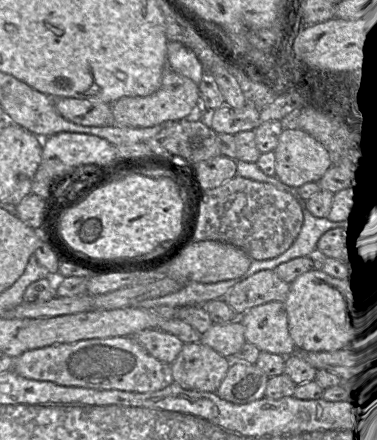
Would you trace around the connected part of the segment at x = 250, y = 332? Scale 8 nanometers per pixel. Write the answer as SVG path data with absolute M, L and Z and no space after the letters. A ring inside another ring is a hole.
M284 300L254 306L239 316L245 331L246 341L256 344L261 351L280 352L287 357L296 351L296 342L289 327L289 315Z

